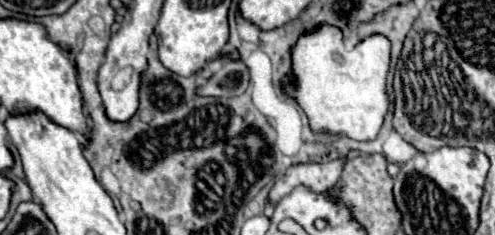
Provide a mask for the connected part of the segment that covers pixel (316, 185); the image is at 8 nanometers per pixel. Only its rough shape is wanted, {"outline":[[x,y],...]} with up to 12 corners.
{"outline":[[342,160],[290,166],[274,182],[268,202],[276,206],[298,186],[324,192],[334,186]]}

